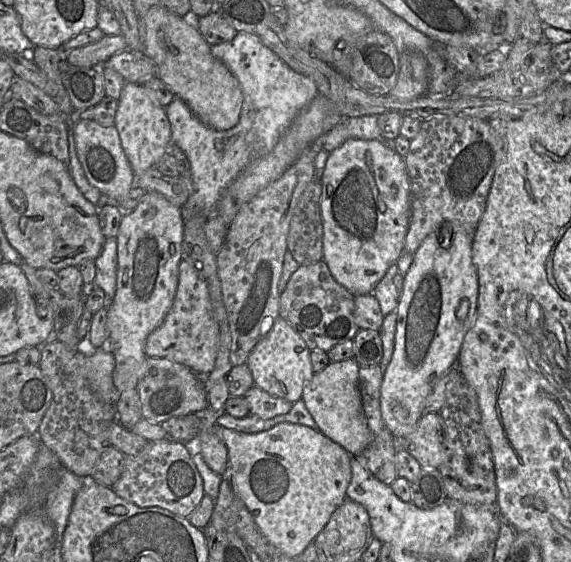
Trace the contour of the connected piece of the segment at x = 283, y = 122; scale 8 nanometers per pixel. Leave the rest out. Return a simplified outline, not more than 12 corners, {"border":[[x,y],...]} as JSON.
{"border":[[254,34],[210,46],[243,92],[239,122],[208,127],[179,97],[165,111],[192,194],[215,208],[317,95]]}

